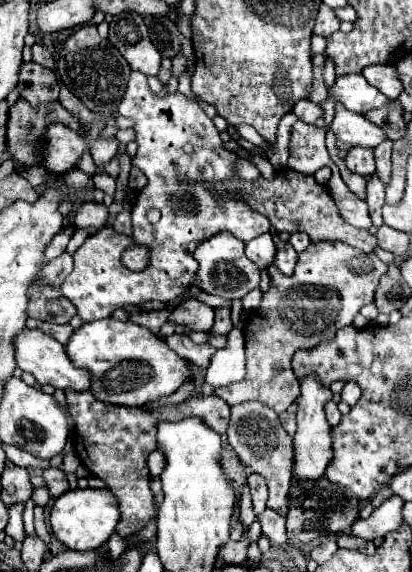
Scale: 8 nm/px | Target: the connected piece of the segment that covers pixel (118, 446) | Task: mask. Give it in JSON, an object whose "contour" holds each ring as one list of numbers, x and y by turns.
{"contour":[[65,391,71,417,75,421,75,451,79,453,81,463,99,479,105,481,107,489,117,497,121,521,117,533,129,537,135,531,141,531,151,517,155,517,153,495,149,489,149,467,147,457,159,449,157,425,163,421,181,421,189,417,199,417,207,427,223,435,229,423,229,405,217,395,211,397,193,397,179,405,163,405,159,409,147,411,143,407,121,407,111,403,101,403,93,397,91,391]]}

